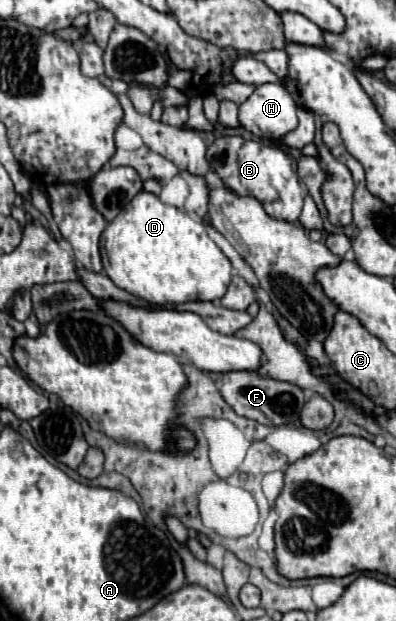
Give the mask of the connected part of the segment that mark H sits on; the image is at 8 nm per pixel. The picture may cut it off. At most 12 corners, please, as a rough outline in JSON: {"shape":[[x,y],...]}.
{"shape":[[261,84],[239,106],[261,140],[297,128],[297,104],[281,84]]}

